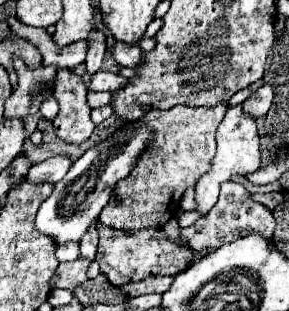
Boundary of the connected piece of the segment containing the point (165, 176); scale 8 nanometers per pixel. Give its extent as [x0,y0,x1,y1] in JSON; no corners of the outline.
[102,105,226,231]

